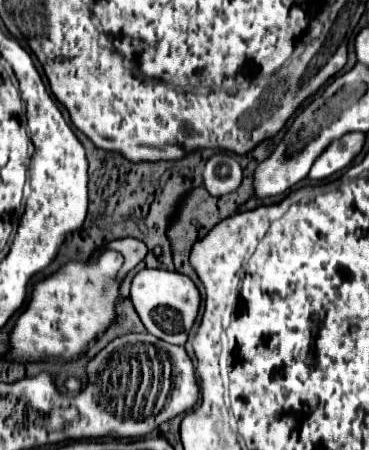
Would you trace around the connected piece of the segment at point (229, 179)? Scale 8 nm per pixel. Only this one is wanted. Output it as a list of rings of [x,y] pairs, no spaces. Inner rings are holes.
[[[216,153],[206,161],[204,187],[210,195],[226,195],[238,189],[242,181],[242,167],[230,153]]]

